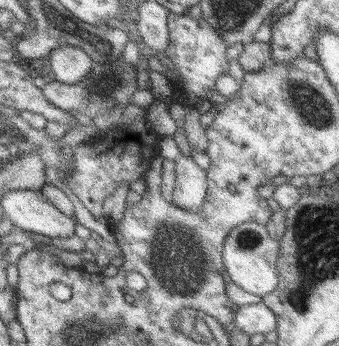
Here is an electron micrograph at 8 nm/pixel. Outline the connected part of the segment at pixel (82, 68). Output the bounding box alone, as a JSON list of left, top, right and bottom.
[48,46,94,84]

